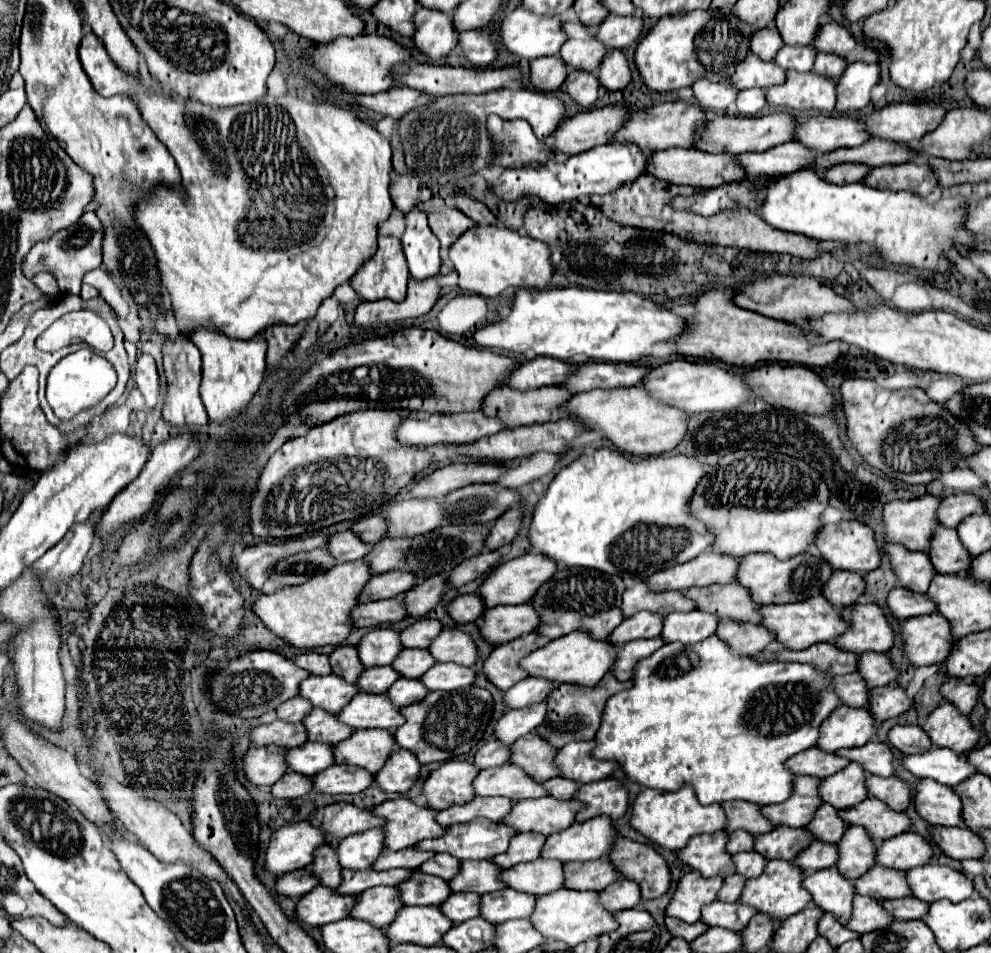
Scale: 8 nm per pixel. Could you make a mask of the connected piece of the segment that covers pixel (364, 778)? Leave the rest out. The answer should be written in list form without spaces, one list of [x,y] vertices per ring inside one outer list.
[[[334,764],[312,776],[312,788],[322,794],[358,794],[374,784],[374,776],[362,768]]]

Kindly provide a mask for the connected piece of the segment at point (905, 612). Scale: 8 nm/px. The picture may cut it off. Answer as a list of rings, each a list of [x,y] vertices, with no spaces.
[[[894,588],[888,596],[888,608],[894,618],[904,620],[912,616],[930,614],[936,610],[936,604],[930,598],[926,598],[926,594],[916,594],[906,588]]]

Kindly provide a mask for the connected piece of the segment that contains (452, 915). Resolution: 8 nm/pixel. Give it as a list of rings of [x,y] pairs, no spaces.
[[[452,892],[442,904],[442,914],[452,920],[452,924],[462,924],[464,920],[476,918],[480,906],[480,896],[474,896],[474,892]]]

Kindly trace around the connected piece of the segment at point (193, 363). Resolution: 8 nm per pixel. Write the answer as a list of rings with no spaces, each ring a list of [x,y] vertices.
[[[174,336],[168,338],[162,346],[162,356],[164,356],[164,376],[166,376],[166,400],[164,400],[164,408],[162,408],[162,416],[164,420],[168,420],[170,424],[182,428],[192,428],[192,430],[200,430],[202,426],[206,426],[208,416],[206,416],[206,408],[200,400],[200,372],[202,372],[202,354],[198,352],[198,348],[190,342],[188,336]]]

